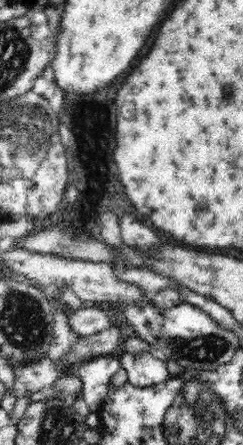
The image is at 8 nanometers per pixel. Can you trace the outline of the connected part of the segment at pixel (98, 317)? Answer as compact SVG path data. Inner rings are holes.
M87 304L77 309L68 319L71 331L83 337L92 336L113 326L108 309L97 304Z

